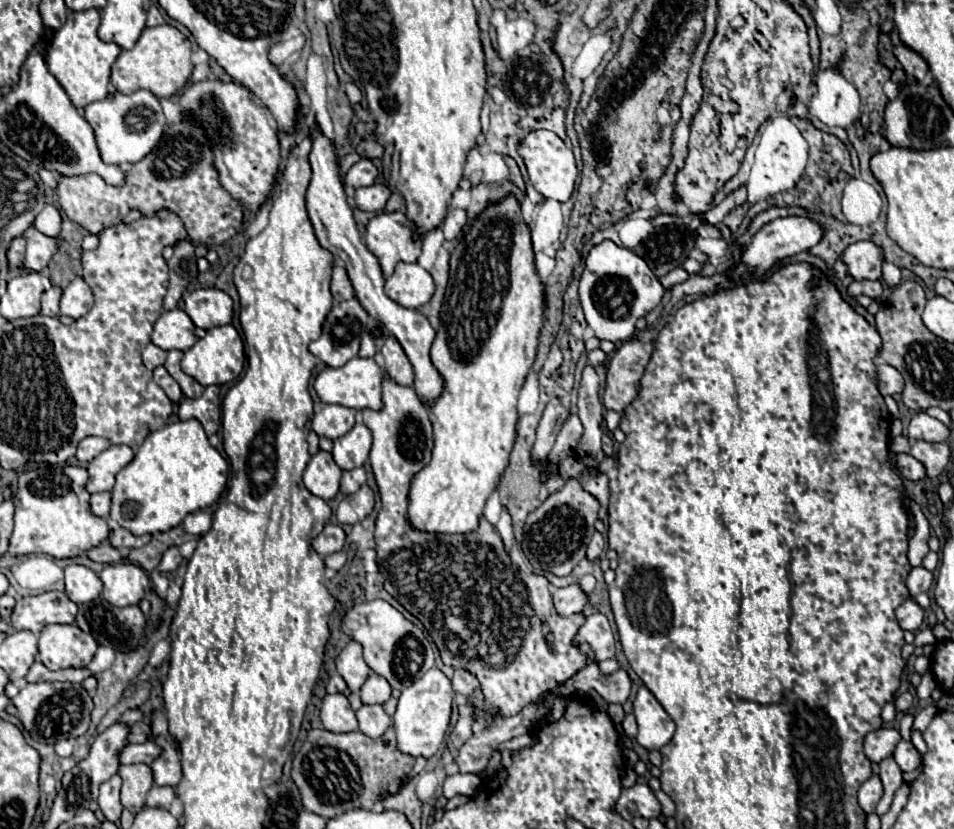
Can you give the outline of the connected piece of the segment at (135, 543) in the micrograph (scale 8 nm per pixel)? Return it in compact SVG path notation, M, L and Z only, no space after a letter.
M108 520L107 523L111 531L112 531L112 524L114 524L113 525L113 536L110 542L112 542L112 546L116 546L116 548L142 547L148 544L148 542L150 542L150 538L152 538L150 534L145 534L142 536L135 536L130 531L126 530L125 528L122 528L118 526L118 524L113 523L112 520Z

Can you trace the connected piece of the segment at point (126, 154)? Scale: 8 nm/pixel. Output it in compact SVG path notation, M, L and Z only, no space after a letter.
M136 90L130 96L112 92L104 100L88 104L84 108L84 118L94 130L100 156L106 164L124 164L142 160L156 146L166 124L162 106L150 90Z

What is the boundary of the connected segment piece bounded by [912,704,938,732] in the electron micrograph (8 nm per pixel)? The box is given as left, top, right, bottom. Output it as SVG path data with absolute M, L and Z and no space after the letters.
M934 704L926 706L924 710L920 710L920 712L914 716L912 730L916 730L916 732L924 732L924 730L928 728L928 724L930 724L930 720L934 718L934 714L936 714L936 712L938 712L938 708L936 708Z

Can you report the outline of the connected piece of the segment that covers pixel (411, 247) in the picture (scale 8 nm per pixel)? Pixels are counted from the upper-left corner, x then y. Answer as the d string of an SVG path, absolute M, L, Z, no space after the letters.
M382 212L366 226L366 246L380 260L388 278L398 262L416 262L422 242L414 240L414 226L404 212Z

